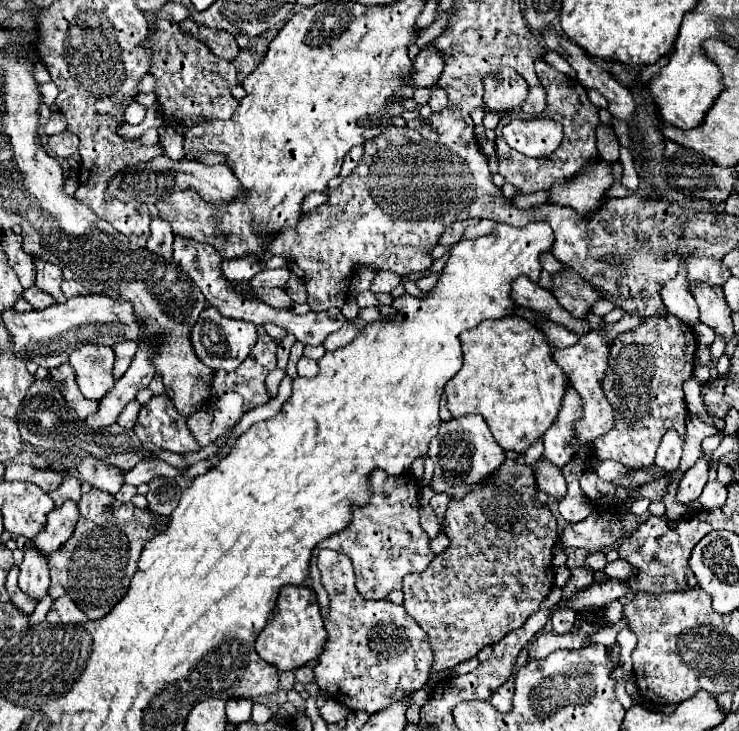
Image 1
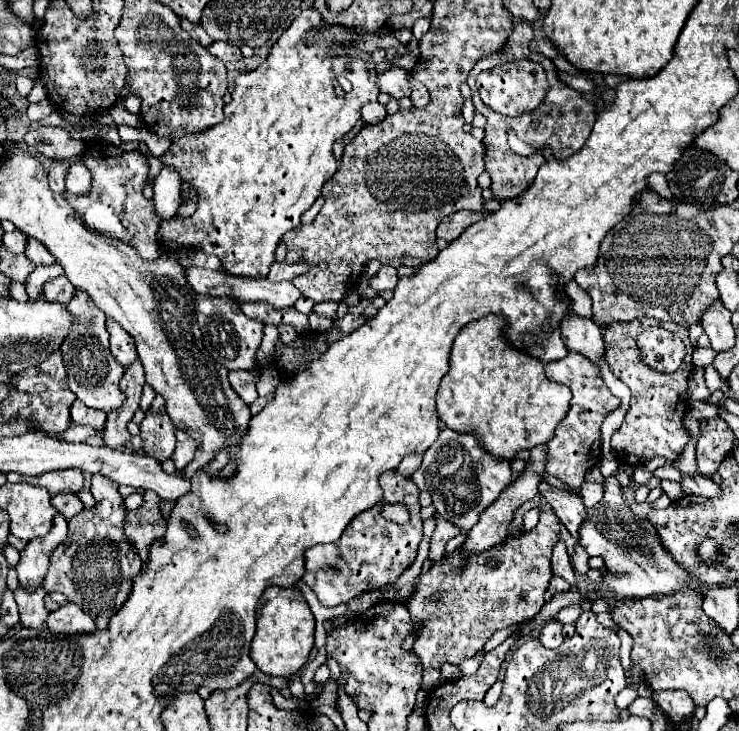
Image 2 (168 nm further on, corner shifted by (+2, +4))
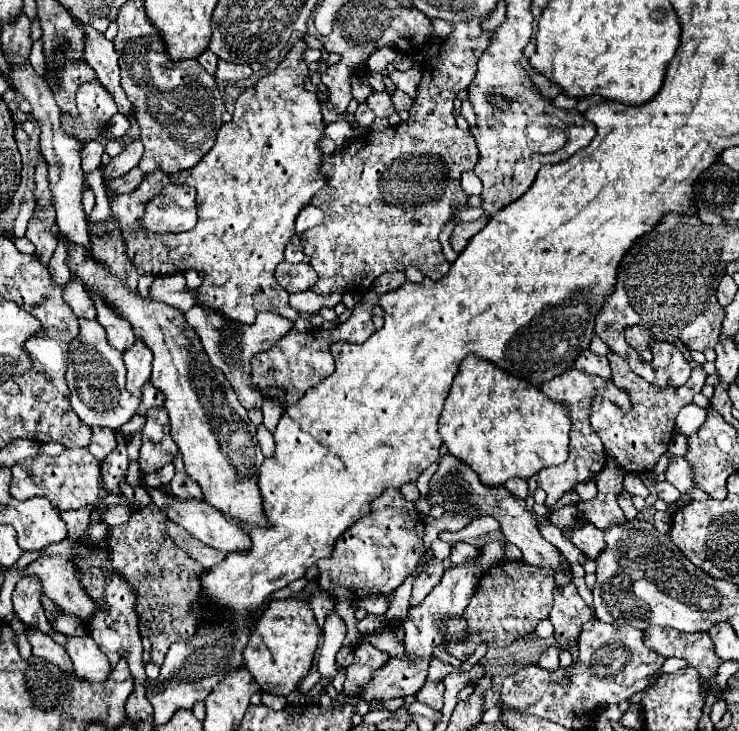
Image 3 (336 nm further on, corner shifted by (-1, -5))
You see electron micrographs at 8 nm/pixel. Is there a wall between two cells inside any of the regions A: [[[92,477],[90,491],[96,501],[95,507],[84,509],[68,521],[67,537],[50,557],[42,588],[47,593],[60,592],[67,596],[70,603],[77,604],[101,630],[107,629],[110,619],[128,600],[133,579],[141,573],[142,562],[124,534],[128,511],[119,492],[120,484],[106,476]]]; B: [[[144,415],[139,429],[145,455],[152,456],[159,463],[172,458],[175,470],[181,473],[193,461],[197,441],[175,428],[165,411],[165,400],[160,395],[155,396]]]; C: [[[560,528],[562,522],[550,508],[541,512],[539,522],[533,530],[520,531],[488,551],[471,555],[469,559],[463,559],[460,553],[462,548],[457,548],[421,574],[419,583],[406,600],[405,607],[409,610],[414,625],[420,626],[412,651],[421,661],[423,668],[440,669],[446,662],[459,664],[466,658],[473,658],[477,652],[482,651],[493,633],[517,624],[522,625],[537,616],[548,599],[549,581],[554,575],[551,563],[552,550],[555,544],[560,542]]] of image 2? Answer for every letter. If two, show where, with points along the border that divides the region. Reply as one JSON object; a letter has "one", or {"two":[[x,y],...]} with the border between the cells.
{"A":"one","B":{"two":[[176,429],[175,446],[171,457]]},"C":"one"}

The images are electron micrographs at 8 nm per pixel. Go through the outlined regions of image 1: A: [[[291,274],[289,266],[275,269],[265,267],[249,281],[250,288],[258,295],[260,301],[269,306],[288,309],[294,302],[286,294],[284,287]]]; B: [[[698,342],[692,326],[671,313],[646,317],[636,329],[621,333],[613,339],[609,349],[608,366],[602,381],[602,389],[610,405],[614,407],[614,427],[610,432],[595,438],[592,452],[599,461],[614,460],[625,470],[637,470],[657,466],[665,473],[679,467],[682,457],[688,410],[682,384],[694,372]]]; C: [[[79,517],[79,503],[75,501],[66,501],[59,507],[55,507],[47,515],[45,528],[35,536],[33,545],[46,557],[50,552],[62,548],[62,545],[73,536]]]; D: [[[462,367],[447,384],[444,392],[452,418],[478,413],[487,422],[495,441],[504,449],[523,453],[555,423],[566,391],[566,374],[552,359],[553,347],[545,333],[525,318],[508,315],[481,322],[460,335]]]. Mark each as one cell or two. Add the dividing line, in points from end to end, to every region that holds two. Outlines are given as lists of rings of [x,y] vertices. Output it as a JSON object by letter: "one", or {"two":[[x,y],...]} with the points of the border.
{"A":{"two":[[283,288],[269,287],[255,288],[253,290]]},"B":{"two":[[683,435],[671,427],[658,443],[653,461],[654,464]]},"C":"one","D":"one"}

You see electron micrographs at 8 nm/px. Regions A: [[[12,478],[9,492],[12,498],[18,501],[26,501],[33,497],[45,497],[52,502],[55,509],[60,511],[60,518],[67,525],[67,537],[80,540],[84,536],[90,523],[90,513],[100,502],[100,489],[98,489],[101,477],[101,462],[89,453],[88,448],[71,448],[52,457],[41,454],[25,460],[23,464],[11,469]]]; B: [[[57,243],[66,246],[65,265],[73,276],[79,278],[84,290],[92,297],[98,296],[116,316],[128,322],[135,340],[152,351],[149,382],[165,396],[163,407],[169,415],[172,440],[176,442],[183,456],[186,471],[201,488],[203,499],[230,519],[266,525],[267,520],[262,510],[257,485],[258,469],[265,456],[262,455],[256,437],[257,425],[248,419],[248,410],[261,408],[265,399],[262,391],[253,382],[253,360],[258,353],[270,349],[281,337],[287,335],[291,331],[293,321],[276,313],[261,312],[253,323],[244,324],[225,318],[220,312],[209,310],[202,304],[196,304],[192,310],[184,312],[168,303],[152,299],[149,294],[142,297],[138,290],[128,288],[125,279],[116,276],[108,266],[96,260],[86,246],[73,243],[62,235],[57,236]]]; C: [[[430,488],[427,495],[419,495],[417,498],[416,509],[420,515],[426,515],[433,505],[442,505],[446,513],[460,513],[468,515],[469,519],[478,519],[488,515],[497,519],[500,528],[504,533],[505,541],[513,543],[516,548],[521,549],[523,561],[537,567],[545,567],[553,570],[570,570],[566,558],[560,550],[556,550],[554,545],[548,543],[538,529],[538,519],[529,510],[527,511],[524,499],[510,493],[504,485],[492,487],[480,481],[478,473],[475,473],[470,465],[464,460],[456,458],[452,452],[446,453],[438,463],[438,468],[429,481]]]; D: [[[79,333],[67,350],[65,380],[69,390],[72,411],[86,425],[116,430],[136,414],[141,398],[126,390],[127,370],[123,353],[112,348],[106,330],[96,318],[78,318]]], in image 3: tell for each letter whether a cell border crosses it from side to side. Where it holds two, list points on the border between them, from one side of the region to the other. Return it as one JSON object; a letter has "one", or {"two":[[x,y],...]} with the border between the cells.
{"A":{"two":[[95,505],[92,503],[61,512]]},"B":{"two":[[185,312],[185,320],[195,329],[208,359],[227,378],[237,400],[247,410]]},"C":"one","D":"one"}

